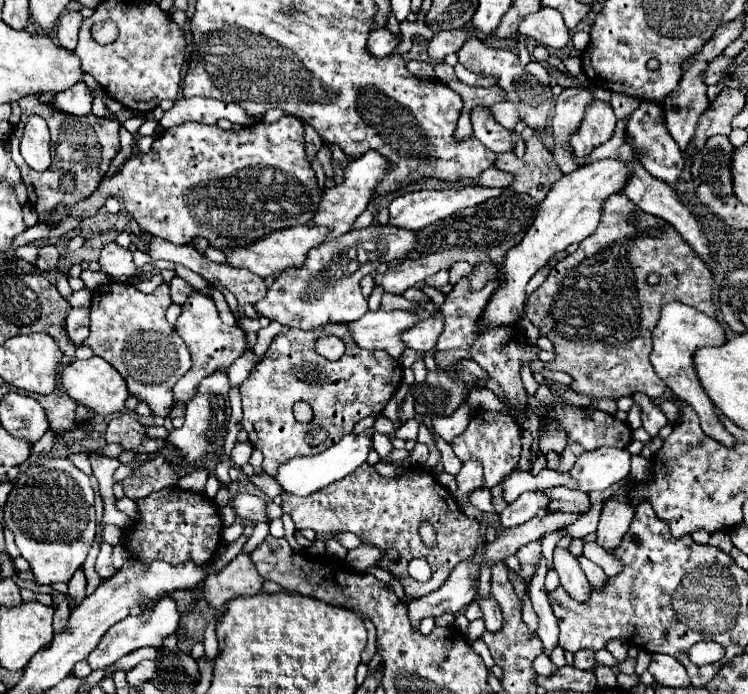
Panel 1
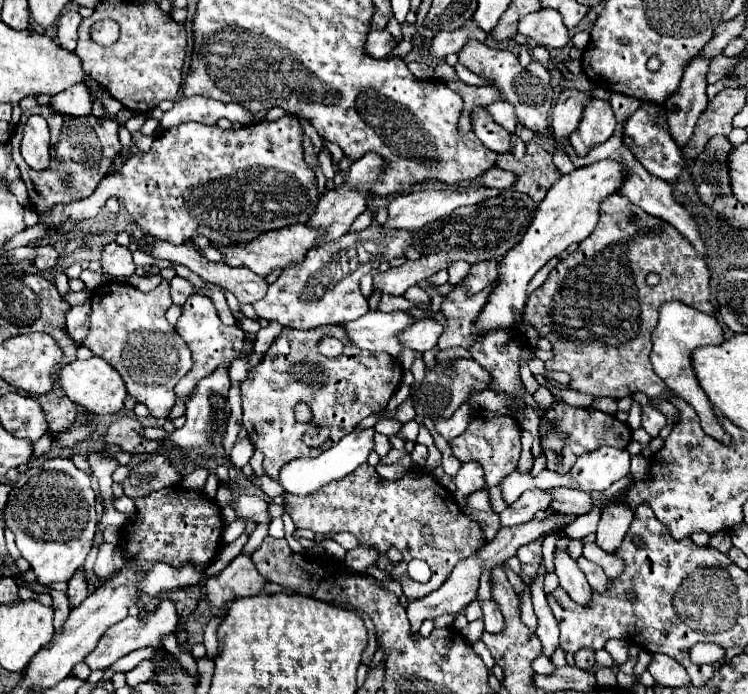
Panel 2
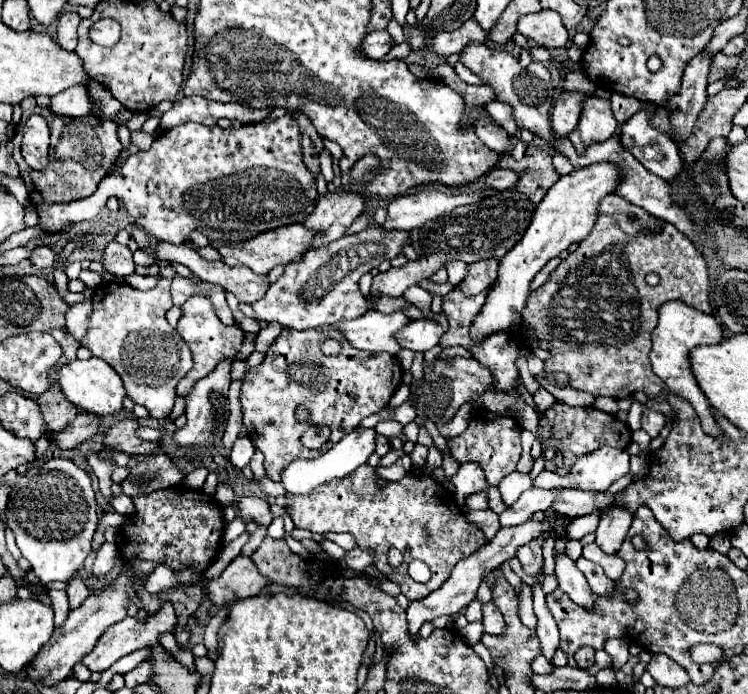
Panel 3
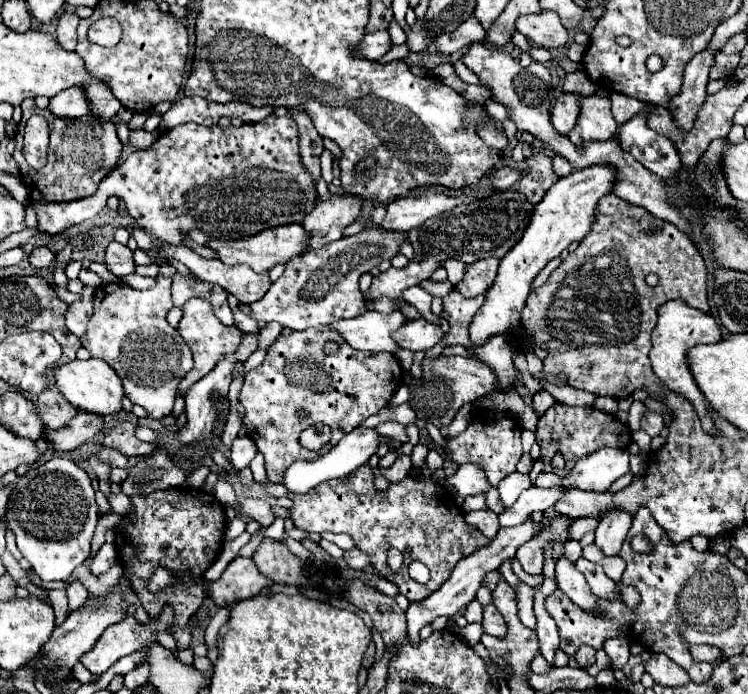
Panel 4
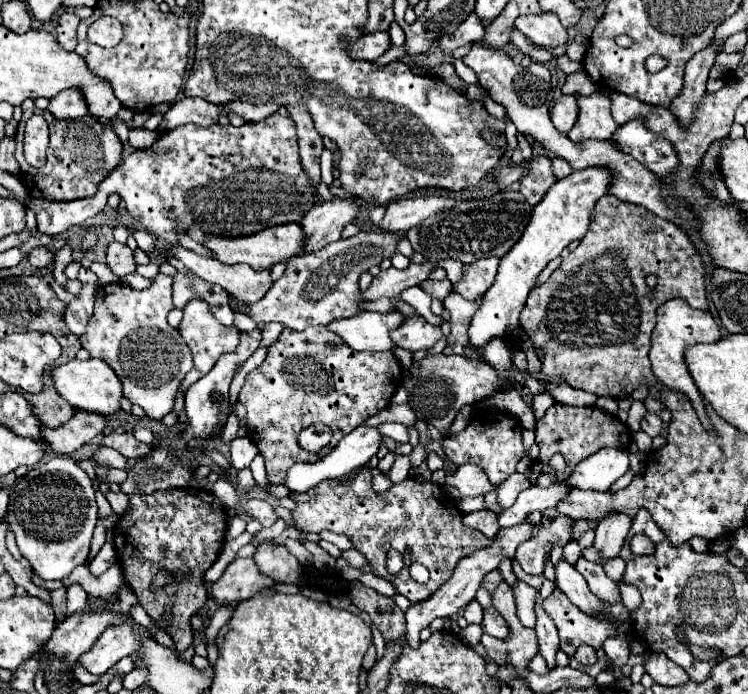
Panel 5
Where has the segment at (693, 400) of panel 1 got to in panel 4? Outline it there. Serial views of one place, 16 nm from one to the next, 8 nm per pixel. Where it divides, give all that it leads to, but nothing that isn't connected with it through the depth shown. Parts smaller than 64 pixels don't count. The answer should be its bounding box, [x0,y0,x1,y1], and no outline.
[650,300,722,434]

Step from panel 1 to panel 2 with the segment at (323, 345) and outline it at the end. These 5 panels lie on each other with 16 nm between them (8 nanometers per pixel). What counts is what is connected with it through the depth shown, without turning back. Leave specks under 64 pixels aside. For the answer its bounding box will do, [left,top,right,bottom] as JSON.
[320,338,342,356]

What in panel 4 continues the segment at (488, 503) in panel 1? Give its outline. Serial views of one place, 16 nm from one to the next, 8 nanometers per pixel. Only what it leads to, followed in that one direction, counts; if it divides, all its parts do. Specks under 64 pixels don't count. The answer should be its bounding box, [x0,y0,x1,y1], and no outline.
[460,496,486,512]

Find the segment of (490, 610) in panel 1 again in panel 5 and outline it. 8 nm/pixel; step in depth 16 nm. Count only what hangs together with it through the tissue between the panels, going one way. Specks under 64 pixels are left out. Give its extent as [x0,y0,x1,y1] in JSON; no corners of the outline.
[482,608,508,640]

